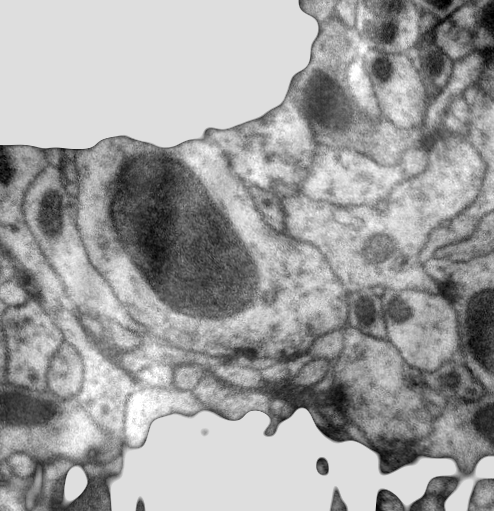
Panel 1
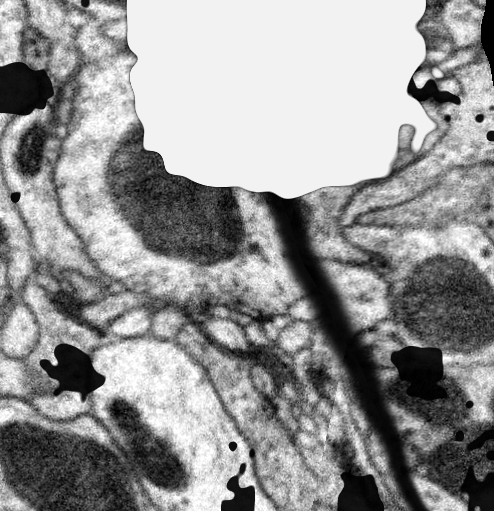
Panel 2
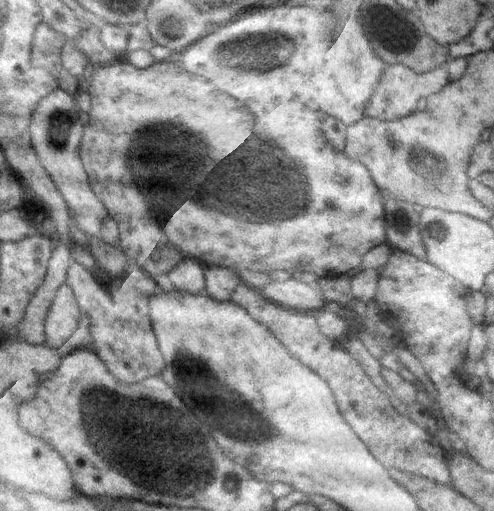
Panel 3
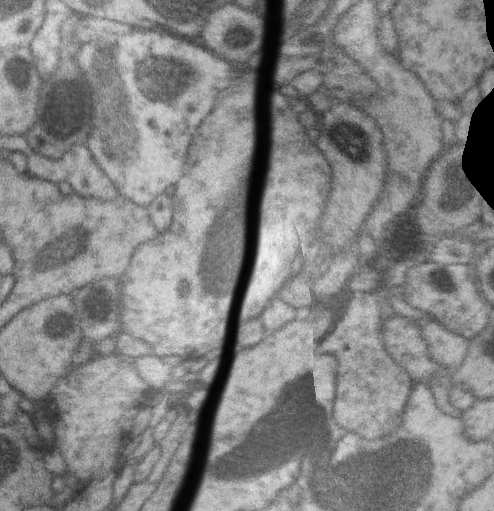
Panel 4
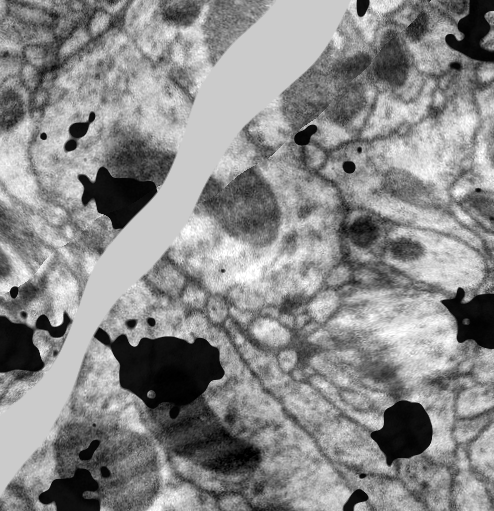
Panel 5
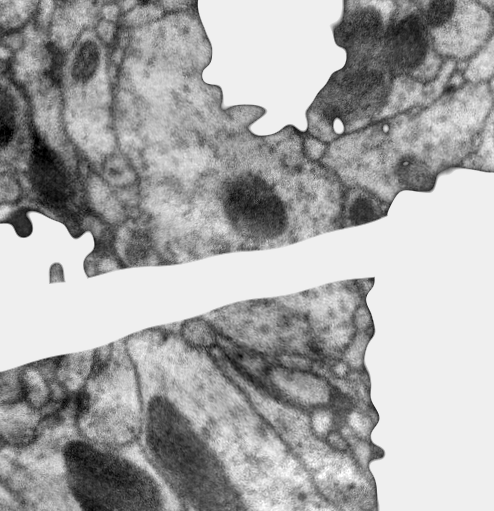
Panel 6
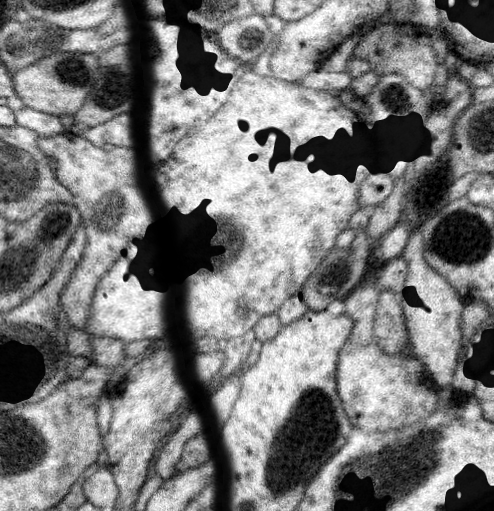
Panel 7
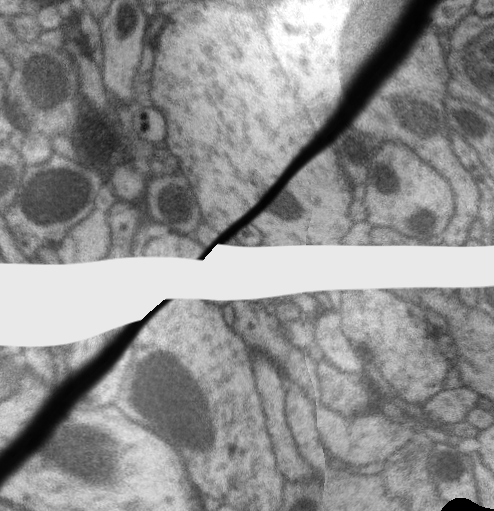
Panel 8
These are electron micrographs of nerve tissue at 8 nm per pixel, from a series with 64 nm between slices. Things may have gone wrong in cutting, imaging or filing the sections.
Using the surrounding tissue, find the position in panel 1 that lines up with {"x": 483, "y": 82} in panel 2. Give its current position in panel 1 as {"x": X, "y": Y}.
{"x": 493, "y": 108}

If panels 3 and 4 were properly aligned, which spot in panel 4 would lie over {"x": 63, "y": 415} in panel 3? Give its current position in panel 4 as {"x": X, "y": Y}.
{"x": 450, "y": 455}

